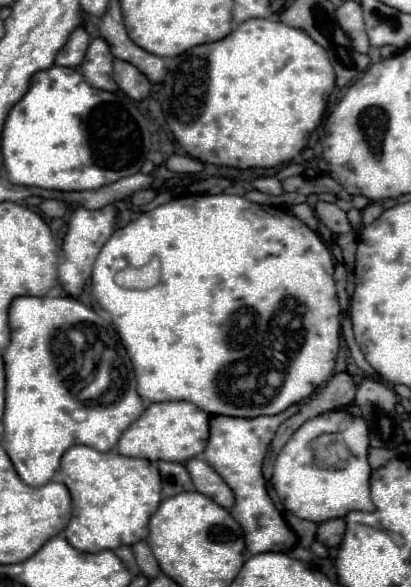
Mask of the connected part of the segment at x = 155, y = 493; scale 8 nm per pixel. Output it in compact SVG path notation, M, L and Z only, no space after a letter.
M73 445L61 457L57 479L67 485L73 501L73 517L65 527L65 539L79 551L99 553L121 545L135 545L147 533L147 521L161 501L161 475L157 463L133 459L117 451L101 453L87 445Z

